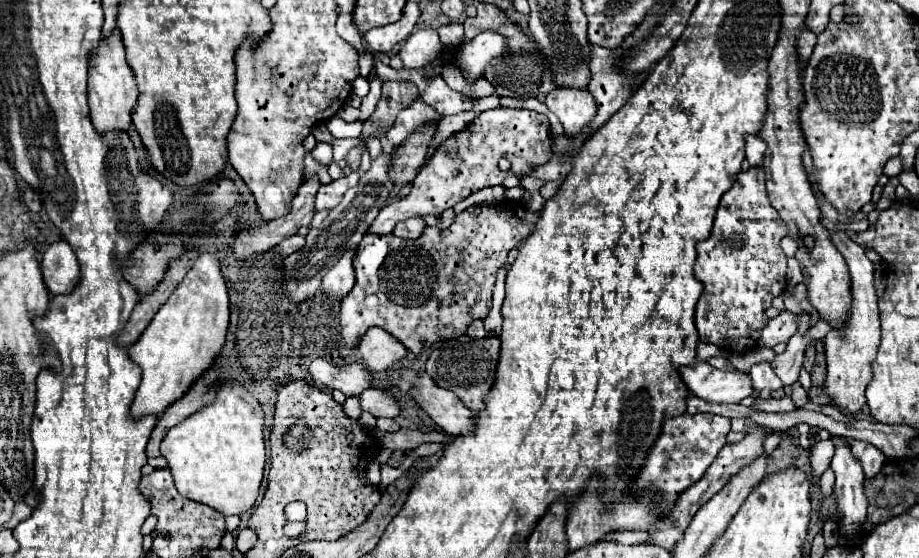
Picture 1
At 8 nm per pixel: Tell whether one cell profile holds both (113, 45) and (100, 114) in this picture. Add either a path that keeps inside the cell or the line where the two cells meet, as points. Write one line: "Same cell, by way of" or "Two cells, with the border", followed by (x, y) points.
Same cell, by way of (109, 74), (102, 112)

